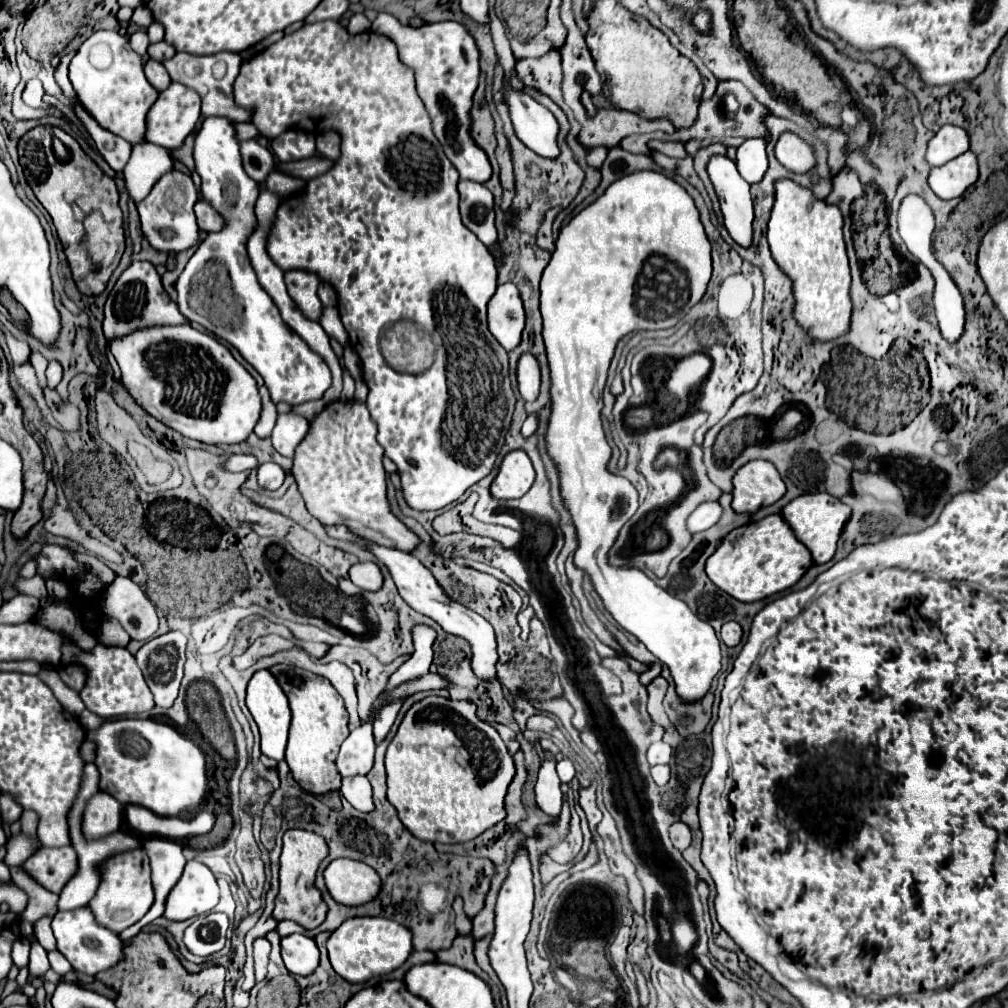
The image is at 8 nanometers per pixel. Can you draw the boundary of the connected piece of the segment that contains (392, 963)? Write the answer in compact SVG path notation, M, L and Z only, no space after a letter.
M353 918L345 920L341 928L337 928L329 942L329 960L333 970L347 982L359 984L367 982L369 978L389 974L397 970L413 952L411 946L411 932L389 918Z

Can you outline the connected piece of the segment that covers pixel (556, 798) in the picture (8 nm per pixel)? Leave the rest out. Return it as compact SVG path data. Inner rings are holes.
M543 752L543 762L539 768L539 780L535 784L537 804L543 812L557 818L561 812L561 780L555 770L557 758L553 752Z

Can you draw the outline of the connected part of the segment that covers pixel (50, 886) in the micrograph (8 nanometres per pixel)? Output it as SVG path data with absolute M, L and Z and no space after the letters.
M71 846L43 848L33 854L21 868L45 890L57 894L77 870L77 854Z

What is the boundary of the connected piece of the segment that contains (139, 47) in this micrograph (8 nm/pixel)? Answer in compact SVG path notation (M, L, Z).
M139 30L139 32L131 34L131 36L129 36L129 42L131 42L131 46L133 46L133 50L135 50L137 54L141 54L141 56L147 54L149 38L147 38L147 32L145 32L145 30Z

